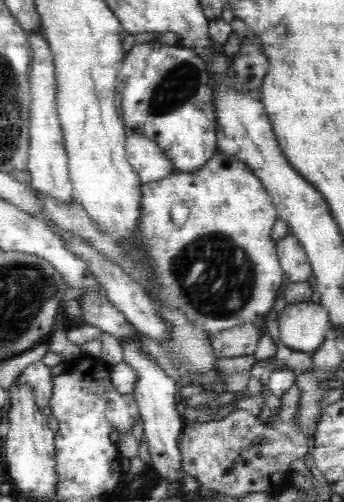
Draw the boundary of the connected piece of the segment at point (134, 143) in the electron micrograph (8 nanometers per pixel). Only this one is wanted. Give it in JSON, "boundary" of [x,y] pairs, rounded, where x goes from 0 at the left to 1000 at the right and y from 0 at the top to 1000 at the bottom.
{"boundary":[[[375,261],[366,269],[366,313],[401,347],[407,367],[456,363],[509,343],[474,297],[410,263]]]}

